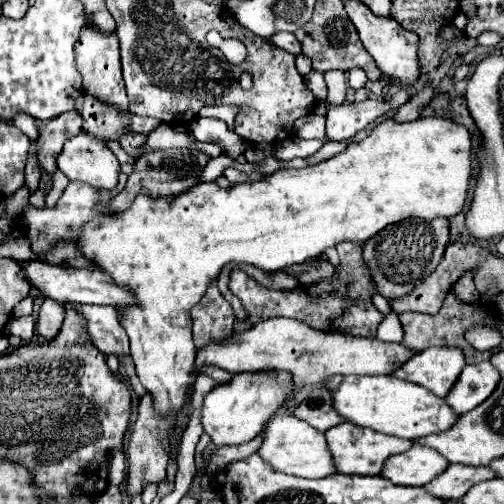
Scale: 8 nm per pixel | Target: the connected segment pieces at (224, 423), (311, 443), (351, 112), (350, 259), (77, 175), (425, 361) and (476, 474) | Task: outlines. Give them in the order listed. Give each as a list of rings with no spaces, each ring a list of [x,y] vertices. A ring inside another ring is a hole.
[[[240,373],[232,375],[230,383],[214,387],[202,405],[202,425],[204,431],[212,437],[212,443],[218,447],[242,445],[254,439],[262,425],[276,413],[284,403],[286,395],[292,391],[292,375],[282,373]]]
[[[274,415],[270,423],[266,425],[266,435],[264,443],[258,451],[264,461],[268,461],[276,471],[284,471],[288,475],[298,475],[306,479],[320,479],[326,475],[332,475],[336,471],[332,453],[328,449],[324,433],[316,431],[302,419],[294,415]]]
[[[402,87],[396,91],[396,101],[364,101],[364,105],[328,105],[326,113],[326,141],[354,139],[374,119],[402,107],[412,99],[412,93]]]
[[[344,241],[336,245],[340,267],[332,277],[320,279],[312,285],[298,285],[292,291],[270,291],[250,279],[242,269],[232,269],[230,273],[230,291],[242,299],[242,305],[248,307],[250,319],[236,321],[236,331],[246,331],[254,327],[262,319],[270,317],[292,317],[308,323],[314,329],[324,331],[344,331],[350,335],[376,337],[376,329],[382,323],[380,311],[372,303],[372,295],[376,295],[376,283],[370,277],[368,267],[362,261],[362,245],[354,241]]]
[[[84,133],[64,143],[56,165],[70,181],[82,181],[96,189],[110,191],[118,183],[120,163],[116,155],[104,143]]]
[[[430,347],[406,361],[398,371],[394,371],[394,375],[428,387],[434,395],[446,397],[464,365],[466,359],[460,347]]]
[[[450,465],[442,475],[438,475],[432,483],[428,483],[428,491],[432,495],[440,495],[440,499],[462,499],[468,487],[494,479],[496,473],[490,467],[468,467],[468,465]]]

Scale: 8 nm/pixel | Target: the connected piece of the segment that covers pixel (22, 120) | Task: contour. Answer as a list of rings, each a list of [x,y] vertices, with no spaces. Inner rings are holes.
[[[18,115],[16,119],[14,119],[14,125],[22,131],[22,133],[26,133],[32,141],[38,137],[38,129],[36,129],[36,123],[34,123],[34,119],[30,117],[30,115]]]

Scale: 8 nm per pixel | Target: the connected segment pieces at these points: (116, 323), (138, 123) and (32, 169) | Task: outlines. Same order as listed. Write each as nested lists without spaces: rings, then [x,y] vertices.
[[[74,305],[88,323],[88,335],[92,343],[102,353],[112,355],[130,355],[128,335],[120,325],[120,315],[116,307],[96,307],[96,305]]]
[[[132,115],[132,131],[138,131],[138,133],[150,133],[150,131],[154,131],[158,125],[162,125],[160,119],[150,119],[150,117],[138,117],[138,115]]]
[[[36,141],[32,143],[32,151],[30,151],[30,155],[28,155],[28,165],[26,165],[26,183],[24,183],[24,187],[26,187],[30,193],[34,193],[34,191],[38,189],[38,185],[40,185],[40,171],[38,171],[38,167],[36,167],[34,151],[36,151]]]

